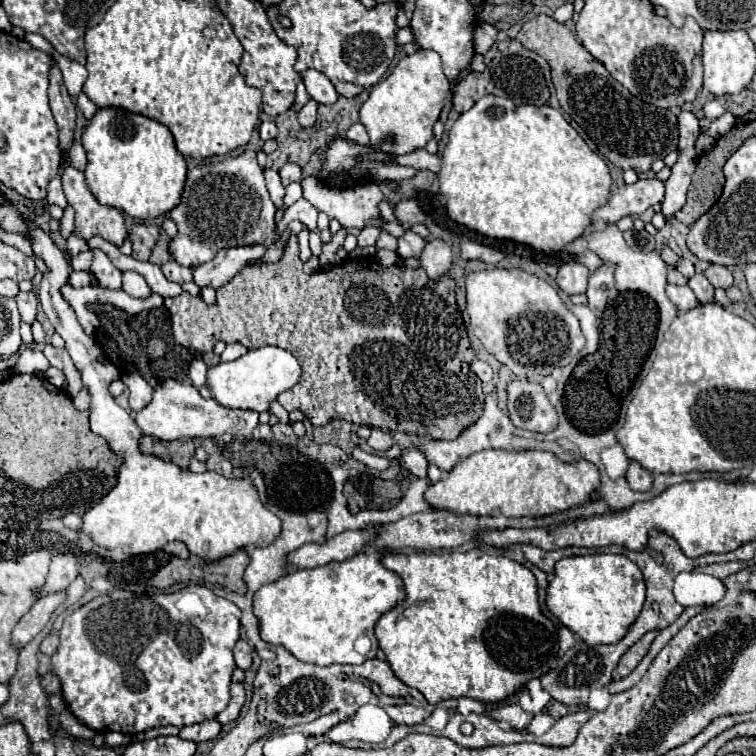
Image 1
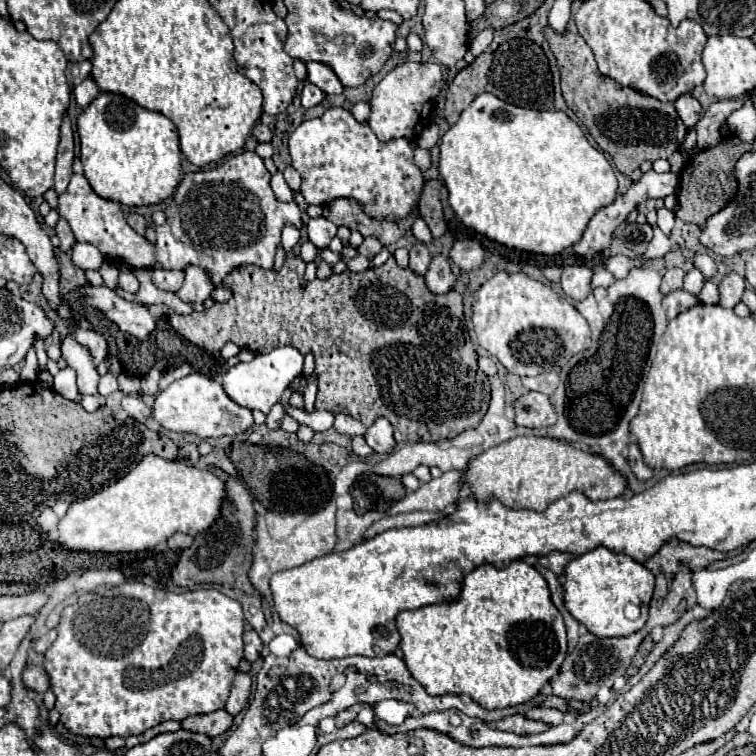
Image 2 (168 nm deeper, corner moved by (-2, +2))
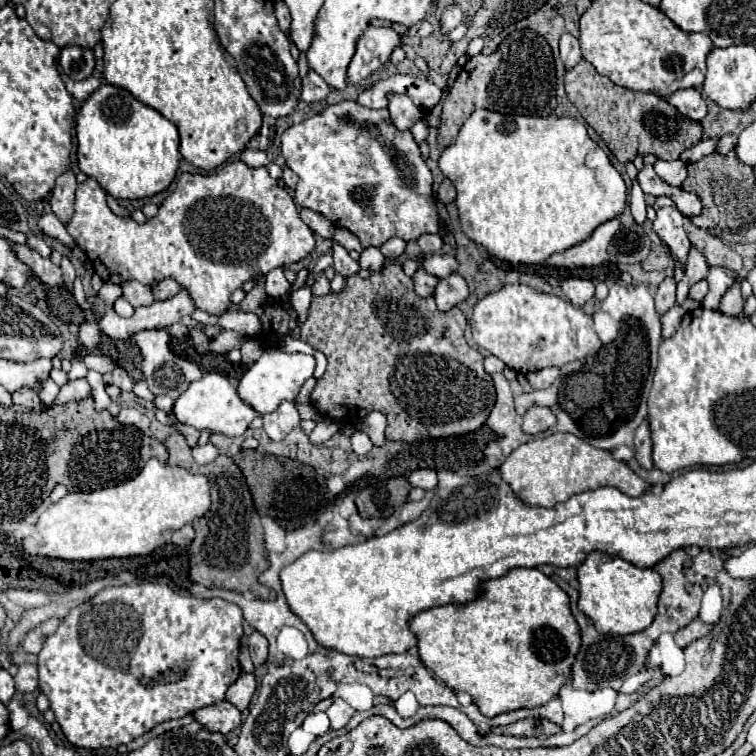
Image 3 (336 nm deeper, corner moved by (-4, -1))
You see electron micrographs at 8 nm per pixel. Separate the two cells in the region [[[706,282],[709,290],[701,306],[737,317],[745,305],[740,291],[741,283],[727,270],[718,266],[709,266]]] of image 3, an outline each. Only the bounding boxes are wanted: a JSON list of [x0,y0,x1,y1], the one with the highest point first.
[[701,266,738,310],[719,282,745,317]]

